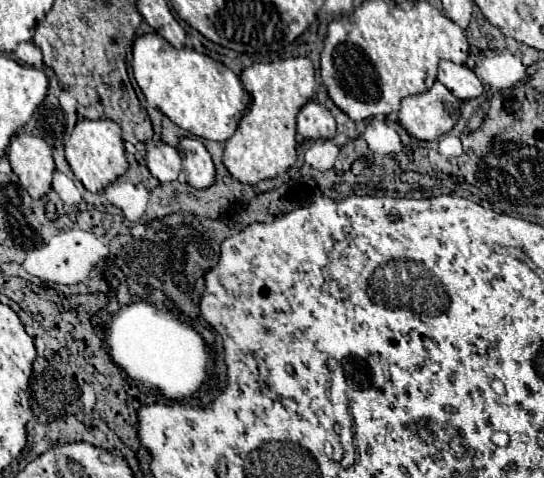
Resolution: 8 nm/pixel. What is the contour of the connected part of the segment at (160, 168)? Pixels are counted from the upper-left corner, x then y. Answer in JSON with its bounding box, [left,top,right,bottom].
[147,144,181,182]

